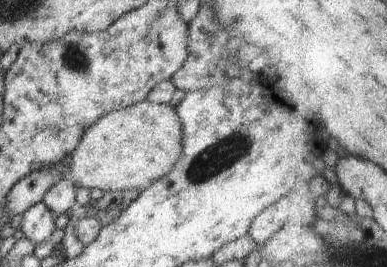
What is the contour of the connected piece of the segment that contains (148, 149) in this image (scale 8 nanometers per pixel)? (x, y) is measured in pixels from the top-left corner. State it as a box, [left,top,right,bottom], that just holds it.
[70,100,183,193]

